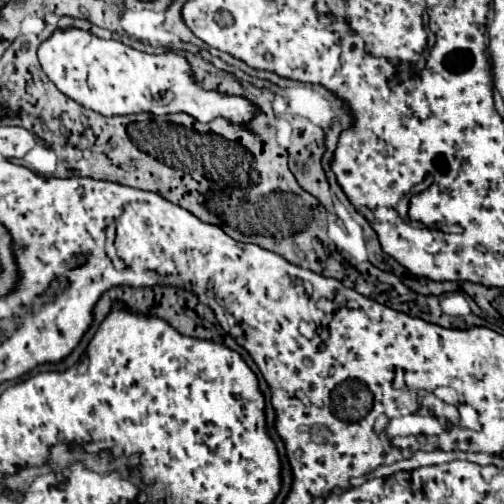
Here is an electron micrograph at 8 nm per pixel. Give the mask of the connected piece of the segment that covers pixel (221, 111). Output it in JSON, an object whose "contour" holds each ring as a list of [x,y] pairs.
{"contour":[[[80,28],[54,30],[54,34],[40,44],[38,60],[44,74],[62,94],[102,116],[184,112],[204,124],[220,116],[230,124],[248,130],[250,122],[260,112],[260,108],[244,96],[200,88],[198,80],[192,76],[192,66],[176,52],[165,52],[160,56],[146,54],[124,46],[118,40],[102,40]]]}

